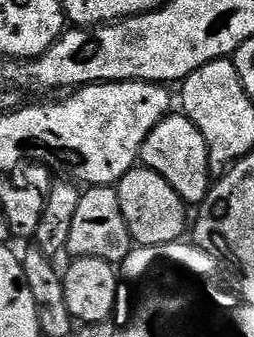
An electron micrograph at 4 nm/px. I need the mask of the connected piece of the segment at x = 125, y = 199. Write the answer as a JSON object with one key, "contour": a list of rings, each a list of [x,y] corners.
{"contour":[[[135,167],[133,169],[129,169],[126,174],[118,181],[117,186],[118,190],[118,198],[120,199],[120,211],[124,211],[124,223],[128,223],[128,231],[130,232],[130,240],[131,242],[137,243],[138,245],[167,245],[168,243],[172,243],[173,241],[182,241],[184,235],[182,232],[187,232],[188,229],[188,217],[186,221],[186,212],[188,212],[188,206],[185,201],[182,200],[182,197],[179,193],[172,187],[172,183],[168,183],[168,179],[164,179],[157,173],[156,171],[152,171],[151,169],[145,167]]]}

